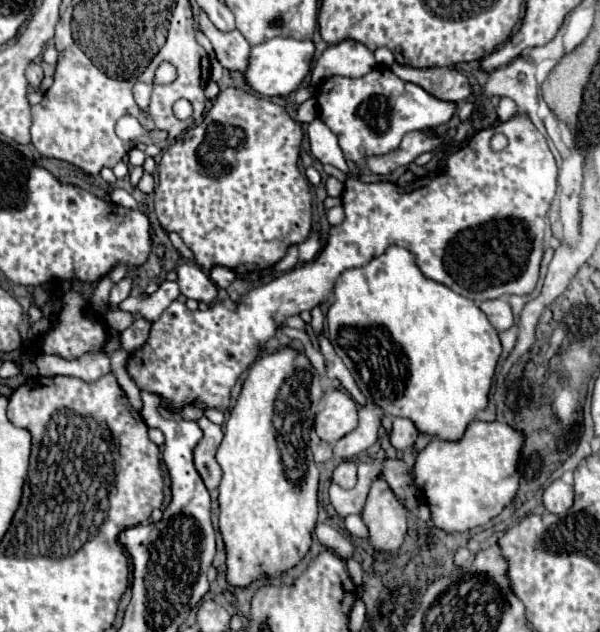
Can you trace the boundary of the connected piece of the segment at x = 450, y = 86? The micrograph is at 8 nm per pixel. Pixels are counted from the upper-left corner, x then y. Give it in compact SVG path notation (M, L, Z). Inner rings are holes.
M394 63L390 67L402 81L410 81L426 89L438 99L444 101L454 101L460 103L468 97L474 95L474 89L468 81L466 75L462 75L456 69L444 69L444 67L434 67L434 69L416 69L416 67L406 67Z

